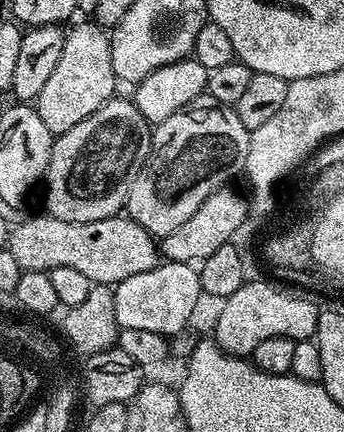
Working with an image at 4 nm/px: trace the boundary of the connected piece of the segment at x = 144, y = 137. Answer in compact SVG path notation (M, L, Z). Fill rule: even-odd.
M115 97L108 100L92 117L84 117L80 125L72 125L60 136L57 136L52 145L50 160L46 166L44 184L46 183L45 210L52 217L60 221L76 221L77 223L91 223L113 219L126 206L126 194L132 185L134 175L142 168L146 154L150 151L150 137L152 125L136 109L133 98Z

